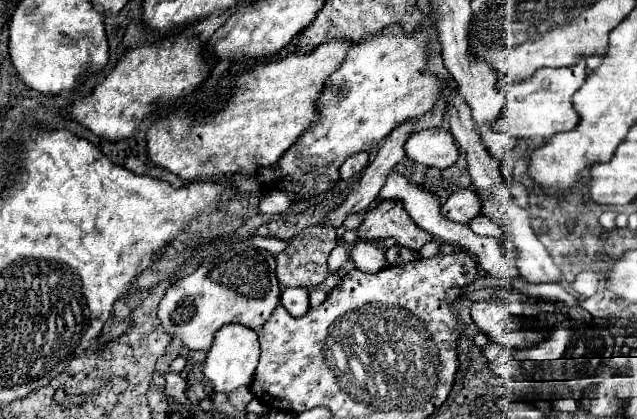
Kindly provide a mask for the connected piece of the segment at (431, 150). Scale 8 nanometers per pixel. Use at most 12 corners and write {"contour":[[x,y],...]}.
{"contour":[[446,128],[414,132],[404,150],[410,160],[440,170],[460,148]]}

